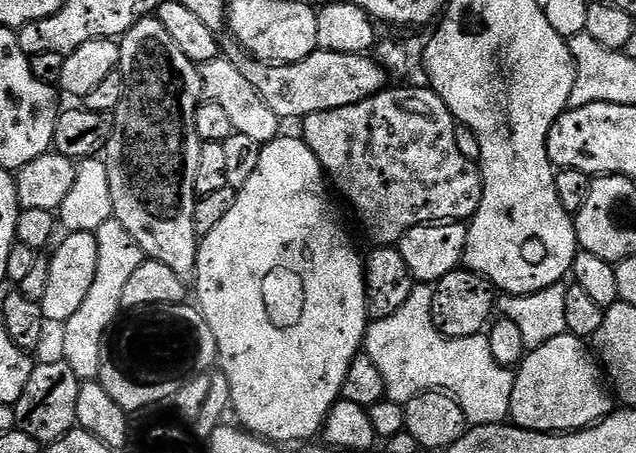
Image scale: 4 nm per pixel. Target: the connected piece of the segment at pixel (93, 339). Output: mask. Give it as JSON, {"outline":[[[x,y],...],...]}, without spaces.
{"outline":[[[107,220],[96,231],[98,242],[98,274],[94,276],[94,283],[90,286],[85,302],[81,309],[64,322],[64,360],[80,380],[95,380],[101,370],[101,347],[107,339],[108,332],[115,325],[122,312],[121,300],[123,287],[127,280],[138,270],[138,266],[145,260],[141,247],[130,237],[129,232],[117,220]]]}

